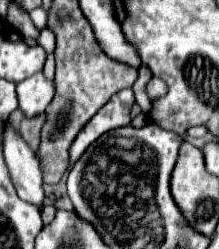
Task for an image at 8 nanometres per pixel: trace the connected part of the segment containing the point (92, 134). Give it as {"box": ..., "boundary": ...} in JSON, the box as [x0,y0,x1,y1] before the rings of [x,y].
{"box":[71,90,135,164],"boundary":[[[121,90],[117,92],[91,120],[89,124],[79,132],[79,136],[75,138],[75,142],[71,144],[71,164],[75,164],[75,160],[79,160],[79,156],[85,152],[85,148],[95,142],[101,134],[127,126],[131,122],[131,106],[135,102],[133,90]]]}

